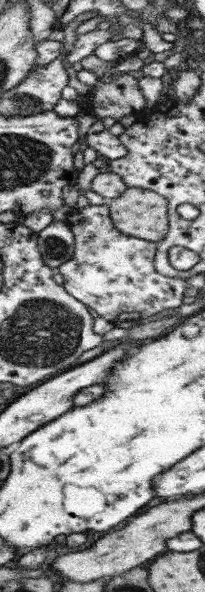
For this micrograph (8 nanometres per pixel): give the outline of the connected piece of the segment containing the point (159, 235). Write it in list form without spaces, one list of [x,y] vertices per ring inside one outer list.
[[[129,188],[119,198],[109,200],[108,205],[113,222],[121,232],[157,243],[167,238],[170,220],[169,201],[162,194],[153,190]]]

